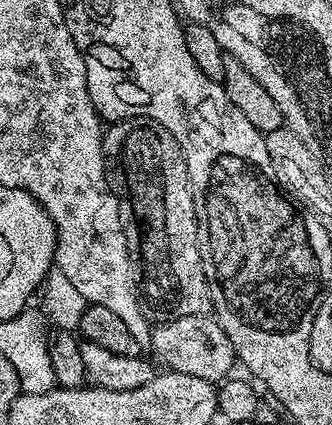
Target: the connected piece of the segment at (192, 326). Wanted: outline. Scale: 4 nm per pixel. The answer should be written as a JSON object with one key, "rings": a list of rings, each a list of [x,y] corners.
{"rings":[[[205,314],[177,316],[163,322],[165,324],[157,323],[153,327],[150,346],[156,350],[155,359],[160,359],[165,369],[213,382],[223,381],[231,373],[228,371],[231,370],[232,364],[237,363],[236,351],[226,330],[222,330],[219,320]]]}

